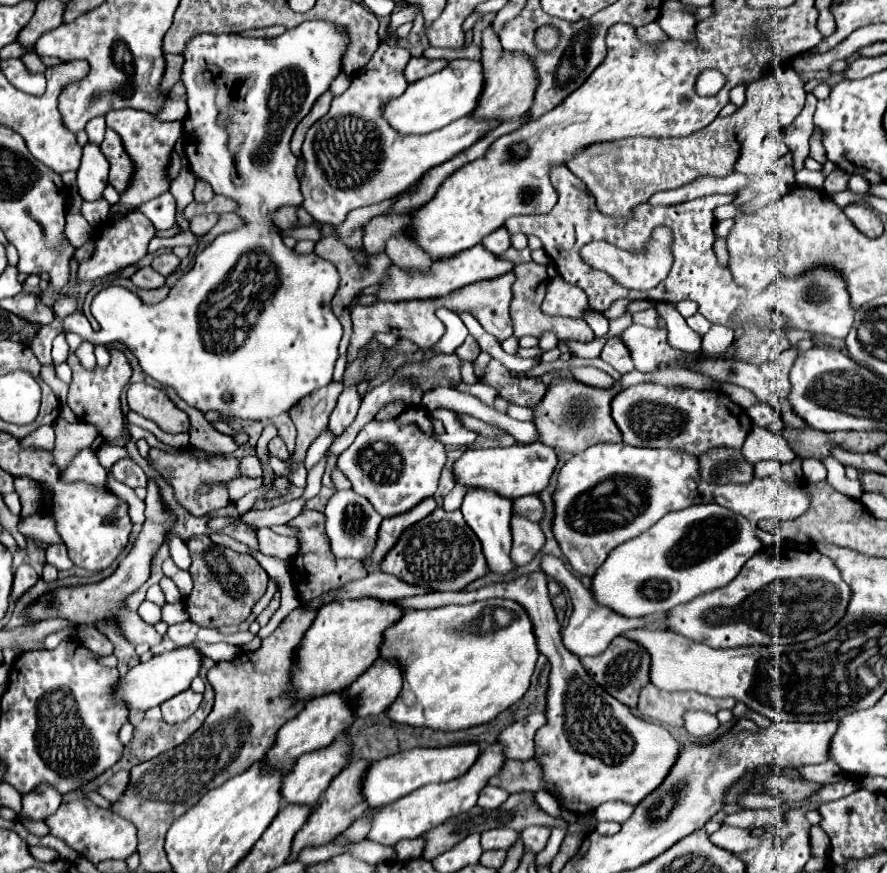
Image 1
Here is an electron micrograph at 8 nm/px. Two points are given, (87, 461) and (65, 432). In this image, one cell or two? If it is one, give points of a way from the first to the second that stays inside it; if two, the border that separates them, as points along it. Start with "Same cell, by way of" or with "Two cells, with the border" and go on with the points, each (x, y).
Two cells, with the border (61, 472), (64, 472), (66, 465), (68, 465), (68, 463), (74, 458), (74, 455), (76, 455), (76, 453), (78, 453), (80, 449), (91, 447)

